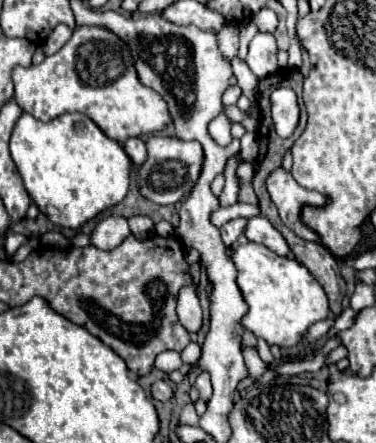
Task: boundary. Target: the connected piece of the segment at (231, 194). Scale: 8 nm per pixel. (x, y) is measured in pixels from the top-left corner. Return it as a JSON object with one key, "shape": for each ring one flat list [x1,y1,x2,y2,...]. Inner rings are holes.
{"shape":[[236,154,236,156,232,156,232,158,228,160,228,164,226,164,226,170,224,170,226,186,224,186,222,194,218,196,220,206,232,206,232,204,236,202,236,198,238,198,238,188,240,188,238,178,236,178,236,168,238,168,238,164,240,164,238,154]]}

